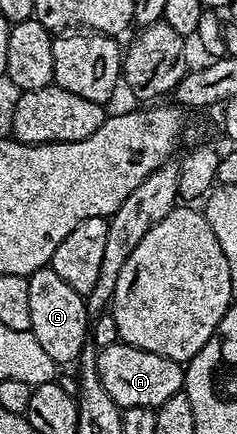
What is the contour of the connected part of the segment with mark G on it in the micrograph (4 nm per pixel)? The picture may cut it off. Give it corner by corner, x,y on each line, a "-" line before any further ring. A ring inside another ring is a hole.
49,267
37,269
29,276
28,296
32,310
32,327
30,332
40,347
44,347
47,358
58,365
77,362
82,348
88,344
88,314
86,311
86,297
72,291
60,275

